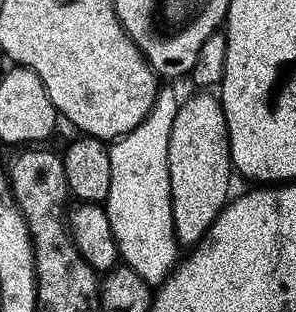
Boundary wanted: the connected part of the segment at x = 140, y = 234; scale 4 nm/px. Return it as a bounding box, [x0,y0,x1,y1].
[105,88,181,287]

